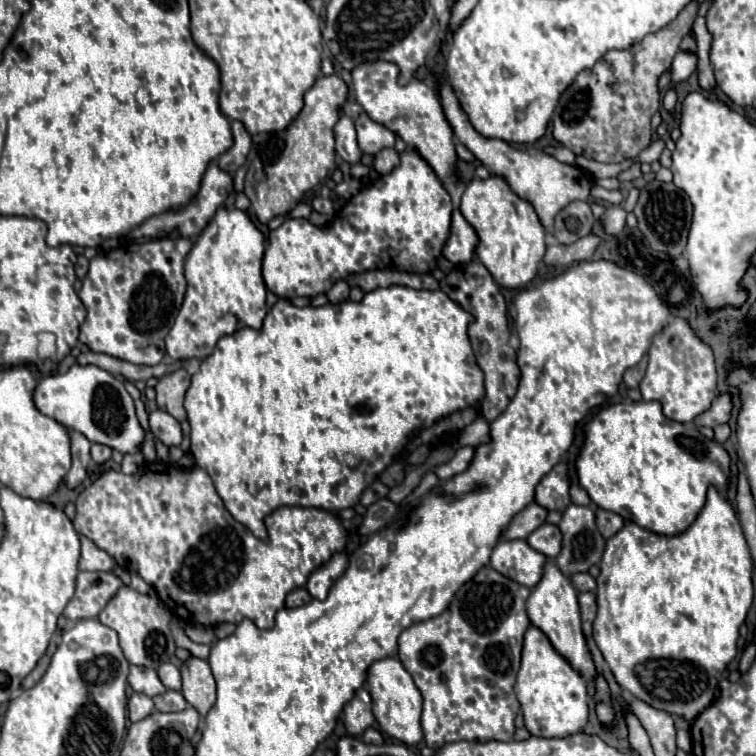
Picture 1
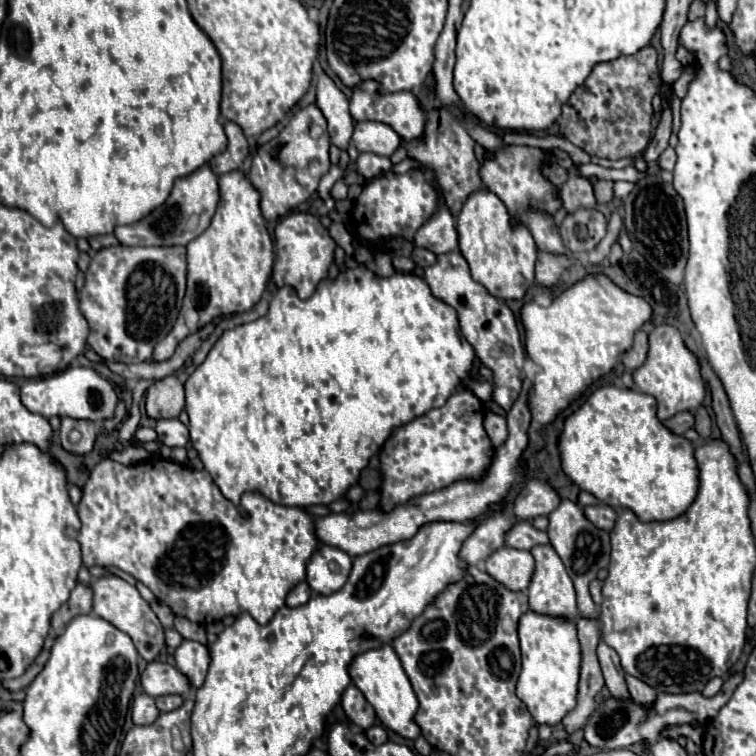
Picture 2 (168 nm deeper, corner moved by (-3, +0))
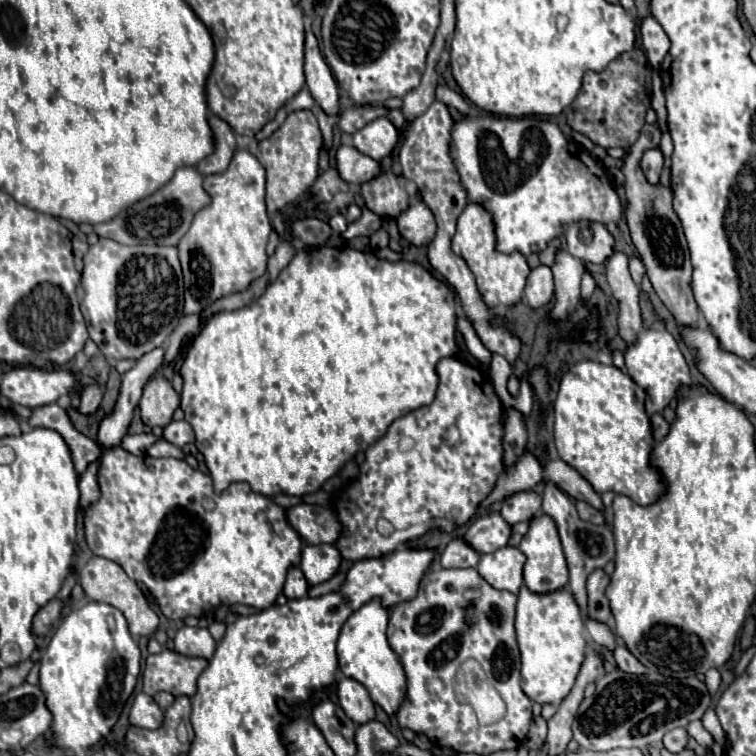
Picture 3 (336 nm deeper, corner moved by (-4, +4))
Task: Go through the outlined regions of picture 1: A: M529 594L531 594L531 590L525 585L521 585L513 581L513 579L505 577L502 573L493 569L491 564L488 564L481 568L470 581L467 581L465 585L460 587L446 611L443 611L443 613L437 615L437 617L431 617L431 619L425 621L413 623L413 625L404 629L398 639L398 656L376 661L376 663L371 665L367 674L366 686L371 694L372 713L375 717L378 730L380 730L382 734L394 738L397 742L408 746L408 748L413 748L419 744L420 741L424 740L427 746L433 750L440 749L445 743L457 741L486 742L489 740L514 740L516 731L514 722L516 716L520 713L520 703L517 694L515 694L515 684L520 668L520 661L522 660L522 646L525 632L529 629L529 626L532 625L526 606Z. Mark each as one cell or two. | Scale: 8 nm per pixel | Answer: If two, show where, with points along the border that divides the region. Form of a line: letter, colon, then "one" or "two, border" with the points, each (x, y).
A: two, border (397, 657), (408, 672), (421, 696), (420, 724), (424, 739)

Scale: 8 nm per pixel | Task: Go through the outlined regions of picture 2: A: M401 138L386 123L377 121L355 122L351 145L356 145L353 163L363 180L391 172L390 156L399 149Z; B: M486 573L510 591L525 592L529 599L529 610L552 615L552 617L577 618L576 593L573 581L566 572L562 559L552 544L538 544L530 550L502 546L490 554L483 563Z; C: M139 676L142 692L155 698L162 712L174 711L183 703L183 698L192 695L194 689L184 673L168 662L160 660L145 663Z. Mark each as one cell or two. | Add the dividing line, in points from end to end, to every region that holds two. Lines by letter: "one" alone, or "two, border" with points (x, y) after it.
A: two, border (356, 153), (368, 151), (389, 157)
B: two, border (529, 550), (528, 552), (533, 558), (534, 565), (529, 582), (526, 585), (526, 592)
C: two, border (183, 697), (179, 694), (170, 693), (161, 694), (155, 698)

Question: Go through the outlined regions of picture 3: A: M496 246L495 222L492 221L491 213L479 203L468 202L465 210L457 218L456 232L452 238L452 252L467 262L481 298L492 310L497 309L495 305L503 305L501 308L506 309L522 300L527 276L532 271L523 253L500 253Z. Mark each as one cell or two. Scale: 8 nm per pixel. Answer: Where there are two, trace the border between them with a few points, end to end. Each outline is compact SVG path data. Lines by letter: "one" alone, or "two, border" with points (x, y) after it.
A: one

